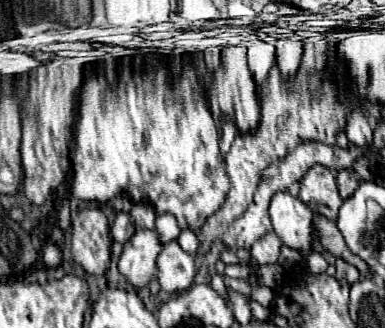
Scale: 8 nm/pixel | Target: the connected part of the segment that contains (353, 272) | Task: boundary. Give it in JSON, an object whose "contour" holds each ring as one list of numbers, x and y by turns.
{"contour":[[336,258,336,276,338,276,338,280,344,280,348,286,354,284,354,280,360,280,358,268,348,264,344,258]]}

